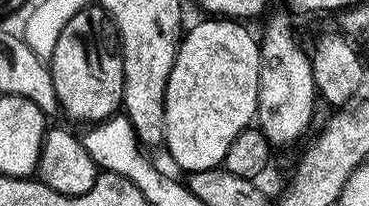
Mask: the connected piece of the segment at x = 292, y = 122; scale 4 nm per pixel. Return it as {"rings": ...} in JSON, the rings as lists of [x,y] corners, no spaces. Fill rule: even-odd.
{"rings":[[[277,16],[265,28],[261,45],[261,73],[259,74],[259,102],[257,120],[259,130],[270,145],[293,144],[313,124],[313,111],[319,105],[319,93],[313,73],[310,53],[301,49],[293,24],[285,16]]]}

